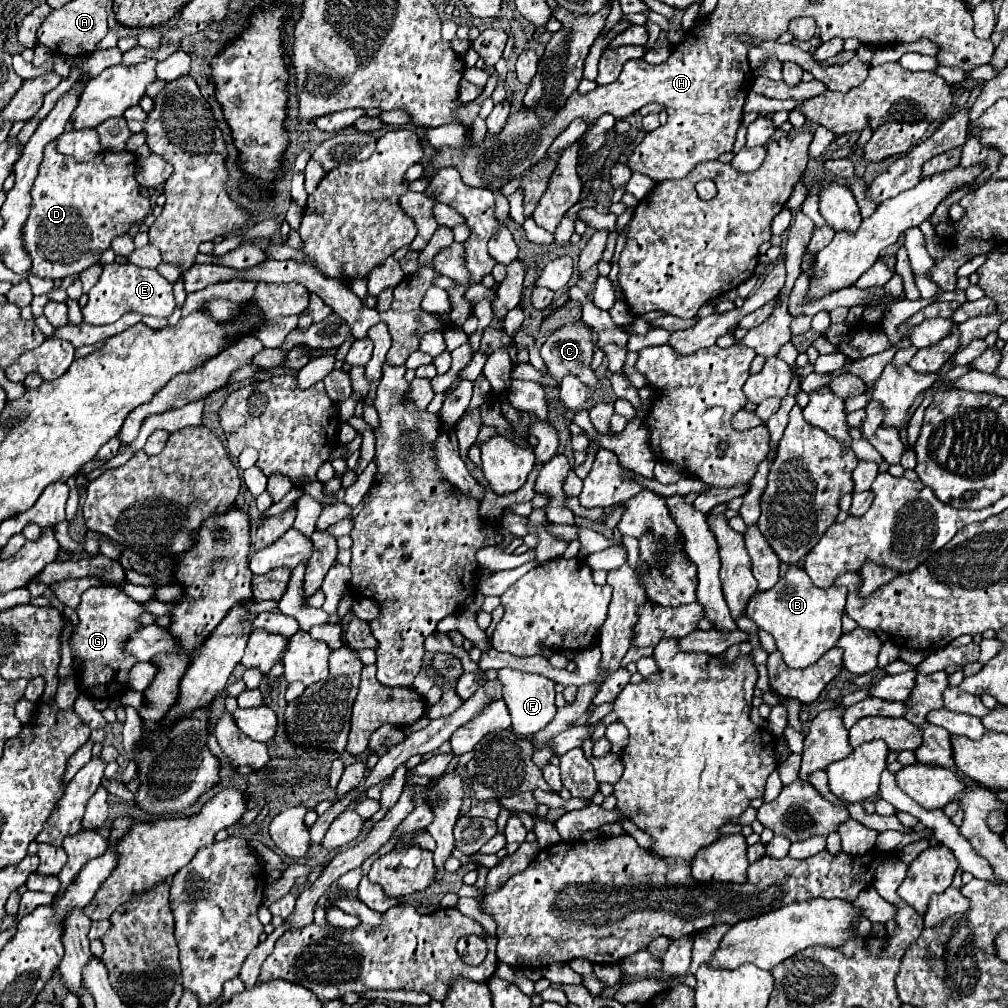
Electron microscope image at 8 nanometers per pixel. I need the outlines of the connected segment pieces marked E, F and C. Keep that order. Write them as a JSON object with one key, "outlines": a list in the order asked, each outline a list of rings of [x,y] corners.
{"outlines":[[[[112,262],[104,266],[100,280],[88,292],[88,304],[84,306],[82,312],[88,324],[112,324],[128,312],[138,312],[142,316],[168,318],[172,316],[174,308],[176,308],[176,302],[172,294],[172,284],[166,278],[162,278],[156,270],[140,268],[132,262],[124,262],[124,264]]],[[[500,668],[496,672],[498,682],[502,684],[502,698],[512,716],[512,730],[518,734],[536,734],[538,730],[542,730],[556,714],[554,682],[540,674],[528,674],[512,668]]],[[[584,324],[556,330],[540,348],[548,372],[560,382],[566,374],[576,374],[586,386],[596,386],[596,374],[590,368],[592,342],[590,330]]]]}

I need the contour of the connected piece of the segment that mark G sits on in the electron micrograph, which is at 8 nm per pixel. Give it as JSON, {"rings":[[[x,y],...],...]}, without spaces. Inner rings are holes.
{"rings":[[[96,586],[88,588],[82,594],[82,602],[78,606],[80,622],[78,626],[74,626],[70,648],[72,654],[84,658],[84,664],[80,668],[80,684],[88,696],[112,698],[116,696],[116,692],[122,692],[126,688],[128,672],[136,664],[136,660],[124,654],[124,646],[130,634],[140,628],[138,618],[142,612],[142,606],[116,586]]]}

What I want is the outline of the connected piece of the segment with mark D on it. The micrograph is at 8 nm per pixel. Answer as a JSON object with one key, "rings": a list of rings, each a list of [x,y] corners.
{"rings":[[[56,140],[44,150],[44,158],[38,170],[38,178],[32,186],[32,204],[28,220],[24,222],[22,242],[32,258],[32,272],[40,278],[62,280],[72,274],[80,274],[88,266],[100,262],[100,254],[110,248],[114,236],[126,234],[132,224],[140,224],[150,212],[150,200],[140,194],[140,186],[134,178],[136,154],[132,152],[100,152],[90,162],[76,162],[56,150]]]}

